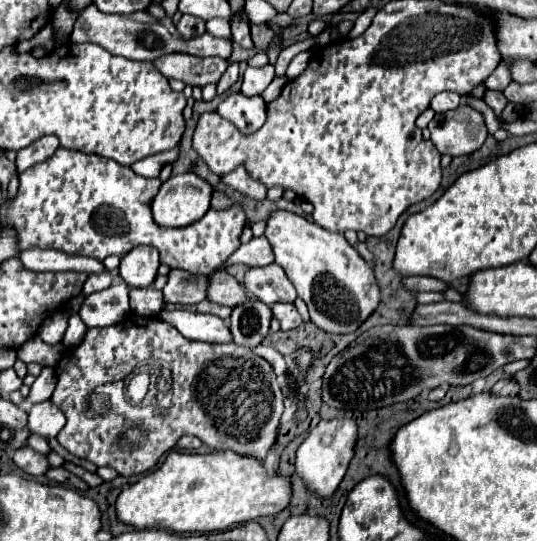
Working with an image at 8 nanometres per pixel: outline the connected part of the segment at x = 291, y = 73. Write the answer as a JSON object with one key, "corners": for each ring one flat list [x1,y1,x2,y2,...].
{"corners":[[307,50,307,52,301,52,301,54,297,54,293,60,291,60,291,64,289,64,289,68,287,68,287,80,293,80,293,78,297,78,305,68,307,68,307,64,309,64,309,58,311,58,311,52]]}

